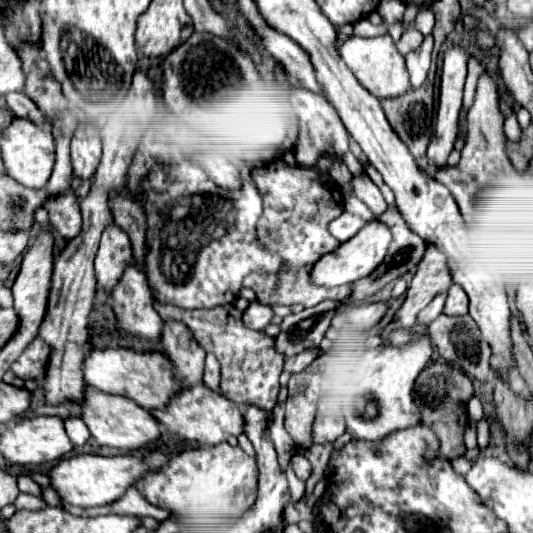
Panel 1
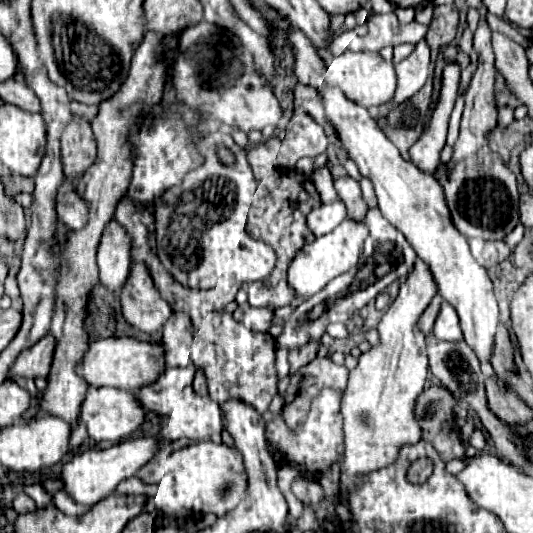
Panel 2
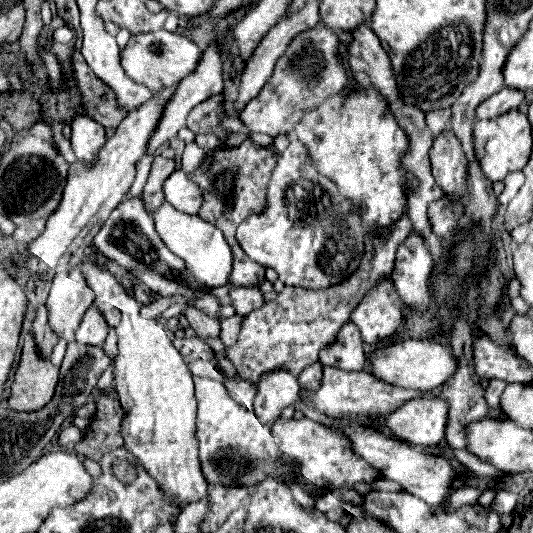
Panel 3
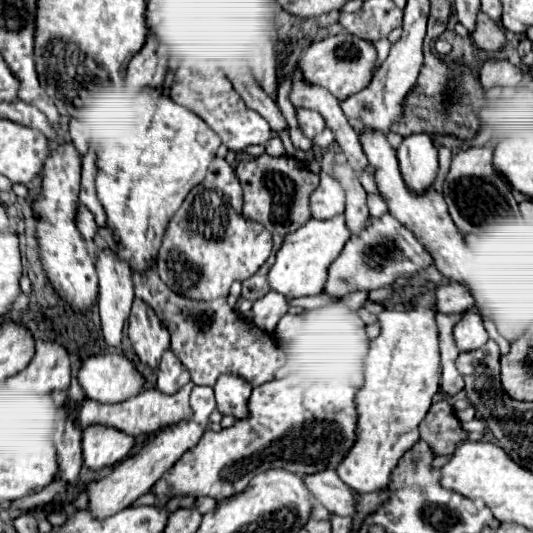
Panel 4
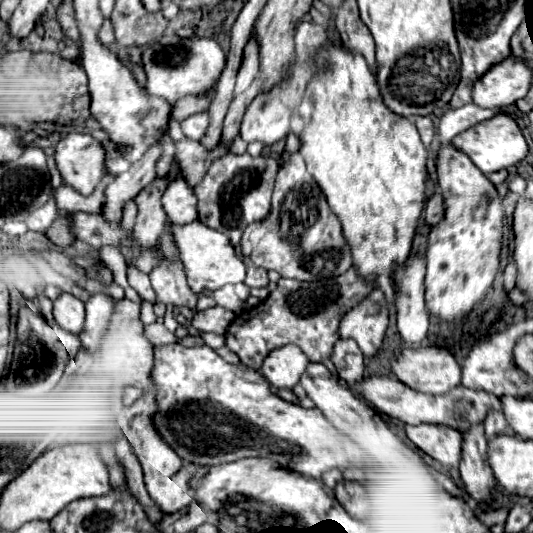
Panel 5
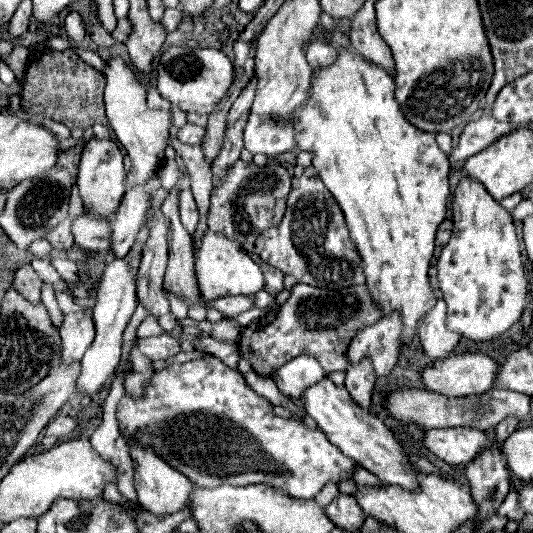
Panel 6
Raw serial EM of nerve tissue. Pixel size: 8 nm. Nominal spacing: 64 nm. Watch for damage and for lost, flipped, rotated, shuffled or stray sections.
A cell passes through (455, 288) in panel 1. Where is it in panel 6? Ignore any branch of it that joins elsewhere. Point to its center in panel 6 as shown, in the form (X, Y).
(77, 332)

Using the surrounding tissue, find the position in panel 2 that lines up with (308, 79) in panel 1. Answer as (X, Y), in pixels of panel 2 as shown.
(307, 68)

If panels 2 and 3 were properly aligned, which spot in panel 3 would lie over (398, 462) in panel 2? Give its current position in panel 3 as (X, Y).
(143, 460)

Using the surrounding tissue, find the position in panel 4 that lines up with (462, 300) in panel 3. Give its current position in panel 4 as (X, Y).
(78, 303)

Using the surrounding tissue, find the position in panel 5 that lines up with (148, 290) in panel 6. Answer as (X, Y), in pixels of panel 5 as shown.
(136, 278)

